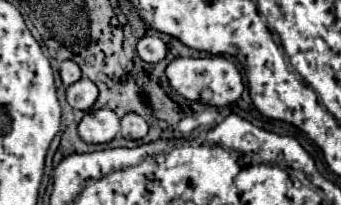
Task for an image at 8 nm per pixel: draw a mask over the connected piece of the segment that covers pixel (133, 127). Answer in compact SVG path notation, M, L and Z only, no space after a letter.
M128 113L122 117L122 137L124 139L140 141L142 137L146 137L146 133L148 133L148 123L140 115Z

